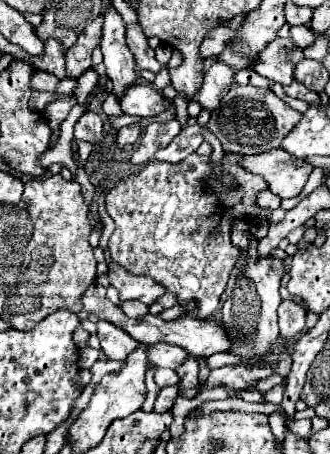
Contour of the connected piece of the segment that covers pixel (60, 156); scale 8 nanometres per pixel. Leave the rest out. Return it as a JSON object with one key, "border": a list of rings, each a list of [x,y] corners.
{"border":[[[76,104],[69,112],[67,118],[64,120],[60,127],[60,138],[58,143],[49,148],[38,158],[39,163],[44,167],[48,168],[53,162],[58,162],[63,164],[68,168],[73,177],[71,180],[76,180],[76,163],[73,160],[71,152],[71,140],[73,138],[74,125],[80,116],[87,111],[88,107],[81,107]]]}

